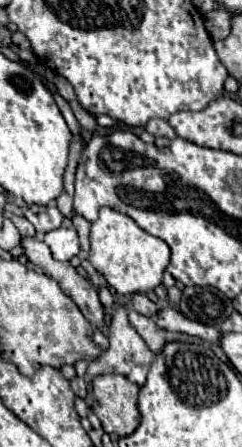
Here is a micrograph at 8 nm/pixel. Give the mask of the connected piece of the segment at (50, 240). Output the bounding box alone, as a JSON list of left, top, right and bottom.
[43,227,79,261]

